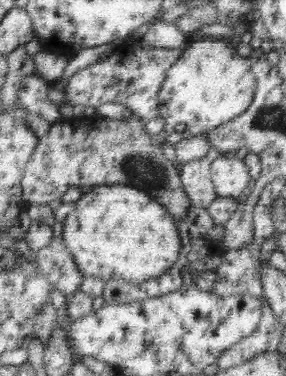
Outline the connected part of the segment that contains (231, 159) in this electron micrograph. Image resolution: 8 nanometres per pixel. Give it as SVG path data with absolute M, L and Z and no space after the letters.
M233 154L212 155L211 177L218 197L243 198L253 175L244 161Z

